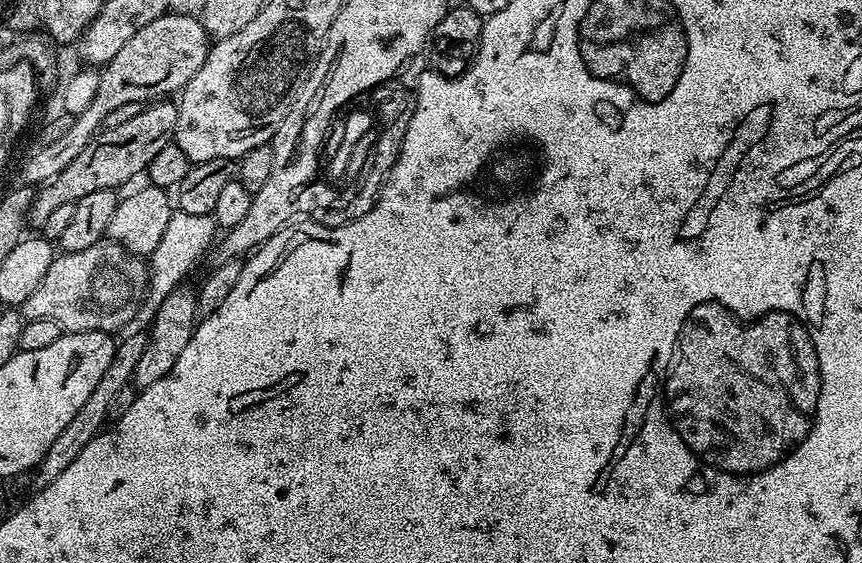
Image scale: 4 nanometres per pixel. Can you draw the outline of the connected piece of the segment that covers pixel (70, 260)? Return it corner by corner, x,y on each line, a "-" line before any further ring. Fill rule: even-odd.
107,238
98,241
87,250
59,253
53,257
46,277
36,291
20,306
25,320
50,318
60,324
63,331
69,332
106,332
116,334
119,328
128,328
136,312
148,293
149,265
141,257
128,252
120,244

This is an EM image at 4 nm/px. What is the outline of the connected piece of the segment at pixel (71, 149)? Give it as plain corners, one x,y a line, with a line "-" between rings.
168,10
143,26
108,64
99,69
98,90
94,93
94,99
86,110
82,110
82,114
74,116
70,130
55,142
40,144
37,152
25,162
23,183
43,186
62,174
62,170
66,170
66,166
70,166
70,162
86,150
88,143
96,139
110,113
126,106
126,102
138,102
144,106
165,94
172,94
168,92
179,93
188,85
190,78
198,74
202,62
206,62
209,47
210,37
195,15

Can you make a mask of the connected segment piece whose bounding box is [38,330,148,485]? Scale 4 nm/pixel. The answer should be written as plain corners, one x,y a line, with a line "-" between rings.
136,330
131,334
133,336
126,337
124,341
121,339
117,343
114,358
110,358
110,366
106,366
106,374
102,374
98,386
94,386
94,394
90,394
90,398
86,398
82,410
78,410
78,414
74,414
74,419
66,426
66,430
62,430
62,434
58,434
58,438
54,438
54,446
50,446
50,450
46,450
46,454
41,458
38,465
41,485
54,482
54,478
58,478
58,474
63,474
70,467
70,462
74,462
74,458
78,458
78,454
82,454
82,450
86,450
89,442
102,431
109,421
110,401
118,390
130,384
134,366
138,366
138,358
142,358
142,350
146,350
148,345
148,337
143,331

